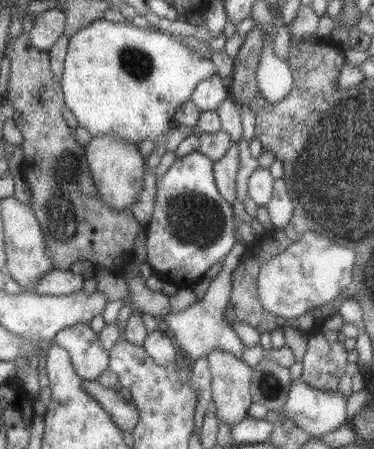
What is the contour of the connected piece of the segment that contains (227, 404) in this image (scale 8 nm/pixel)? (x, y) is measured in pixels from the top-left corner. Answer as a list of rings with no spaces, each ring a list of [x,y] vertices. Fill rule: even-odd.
[[[212,350],[205,355],[211,373],[212,406],[217,418],[234,426],[248,417],[248,409],[252,405],[250,393],[253,369],[242,359],[224,350]]]

